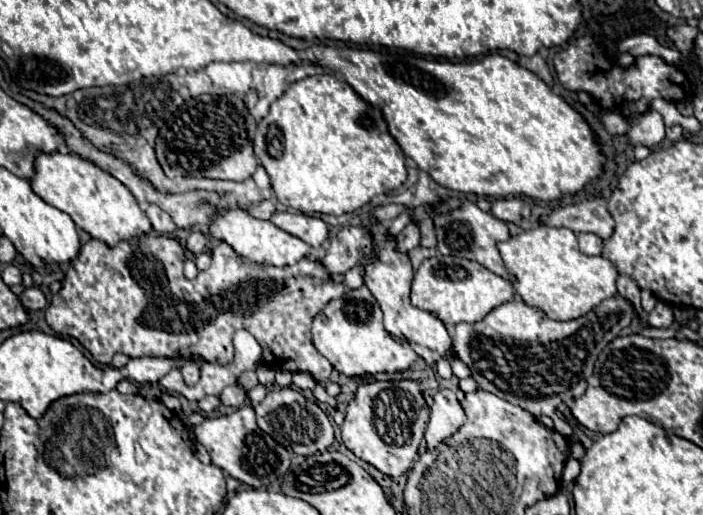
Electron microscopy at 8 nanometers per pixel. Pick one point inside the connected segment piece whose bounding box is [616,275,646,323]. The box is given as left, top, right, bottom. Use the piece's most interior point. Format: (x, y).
(627, 288)

